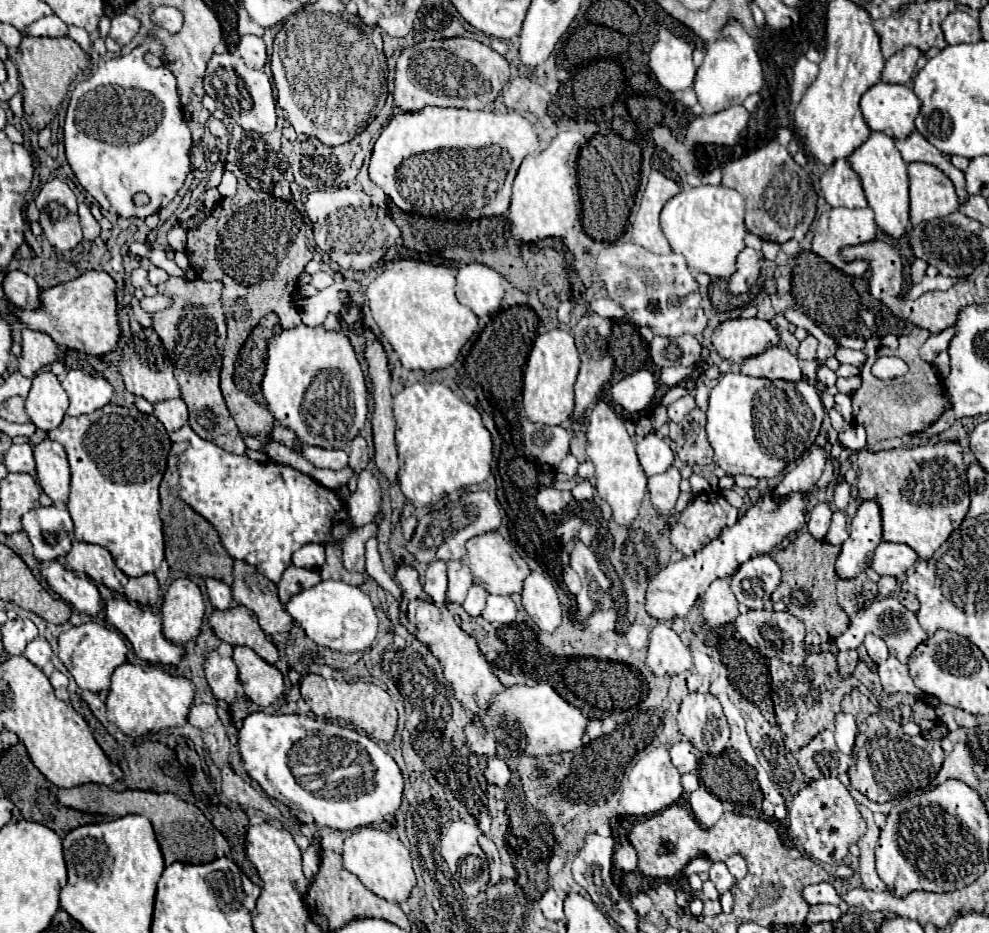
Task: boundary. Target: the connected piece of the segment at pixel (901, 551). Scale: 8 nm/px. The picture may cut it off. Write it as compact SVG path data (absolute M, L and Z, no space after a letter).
M880 542L880 546L874 552L874 558L872 558L872 568L878 574L902 576L916 560L918 560L918 554L910 546Z

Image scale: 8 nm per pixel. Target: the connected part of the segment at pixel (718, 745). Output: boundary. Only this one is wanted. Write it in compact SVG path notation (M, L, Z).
M688 694L678 712L678 728L702 754L718 756L728 746L728 722L712 694Z

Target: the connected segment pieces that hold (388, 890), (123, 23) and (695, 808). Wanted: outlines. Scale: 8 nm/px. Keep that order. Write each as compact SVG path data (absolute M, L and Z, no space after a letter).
M362 826L346 836L342 846L342 866L358 876L358 880L376 896L402 904L416 886L412 860L408 848L392 834L378 826Z
M120 14L112 20L112 28L110 28L110 38L116 40L118 46L126 46L134 40L134 36L138 34L140 28L140 20L128 14Z
M700 786L696 792L690 794L688 804L690 804L696 820L706 828L712 828L724 814L722 802L714 794L710 794L704 786Z

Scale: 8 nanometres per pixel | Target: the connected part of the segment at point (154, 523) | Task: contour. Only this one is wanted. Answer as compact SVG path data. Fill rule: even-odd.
M106 404L92 414L82 414L76 418L64 416L62 424L48 436L60 442L68 454L72 480L66 508L74 522L76 540L104 546L126 576L144 576L156 572L156 568L164 560L164 534L158 514L158 484L164 476L168 456L168 450L164 448L164 438L168 438L168 432L160 424L160 420L156 416L142 414L136 408Z

